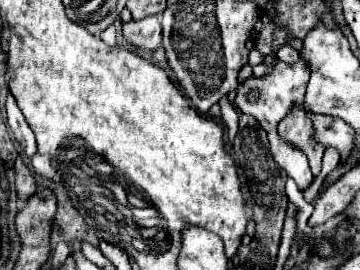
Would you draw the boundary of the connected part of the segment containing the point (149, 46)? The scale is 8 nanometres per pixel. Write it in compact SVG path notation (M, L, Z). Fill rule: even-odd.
M150 16L146 20L132 20L128 24L124 24L124 38L146 52L156 52L158 48L162 48L162 28L160 28L160 20L156 16Z

